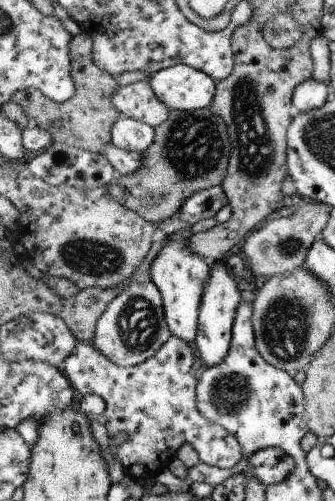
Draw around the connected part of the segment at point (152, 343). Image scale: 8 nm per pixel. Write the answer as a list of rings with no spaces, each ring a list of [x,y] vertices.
[[[169,236],[163,241],[152,243],[149,255],[144,263],[141,263],[135,277],[129,281],[126,291],[109,305],[109,309],[98,322],[95,347],[118,365],[137,366],[144,363],[147,359],[153,358],[172,336],[166,323],[161,293],[150,275],[151,263],[167,241]]]

